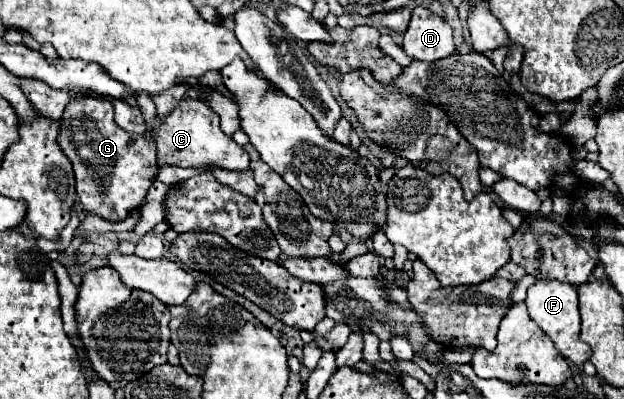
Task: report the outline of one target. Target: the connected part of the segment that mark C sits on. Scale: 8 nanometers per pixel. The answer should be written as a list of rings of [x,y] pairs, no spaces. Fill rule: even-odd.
[[[183,98],[179,106],[163,120],[157,134],[157,160],[159,164],[171,164],[179,168],[203,168],[217,166],[231,172],[241,172],[249,168],[249,154],[219,128],[219,114],[215,114],[205,102]]]

